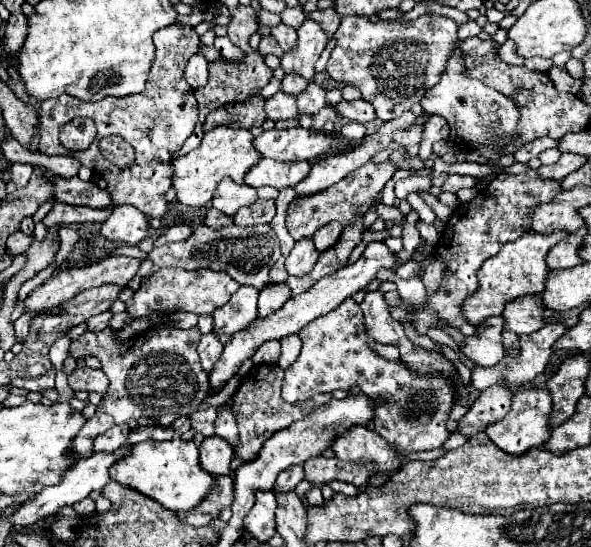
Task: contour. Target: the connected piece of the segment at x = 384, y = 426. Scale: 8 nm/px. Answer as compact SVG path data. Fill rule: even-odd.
M354 299L342 301L342 305L338 305L334 311L310 321L302 329L300 339L302 339L302 351L298 359L286 369L284 375L284 383L282 383L284 401L296 403L296 401L310 399L316 393L332 393L336 389L350 391L352 387L360 387L362 393L386 393L386 397L390 397L390 405L378 405L378 409L374 409L374 430L378 431L388 443L398 447L398 451L414 453L424 449L436 449L442 447L444 441L450 437L446 429L446 421L450 417L452 407L456 405L454 385L450 385L450 381L442 381L442 377L414 377L414 373L410 373L410 369L402 365L402 361L386 361L384 357L380 357L368 343L370 335L366 333L364 315Z

